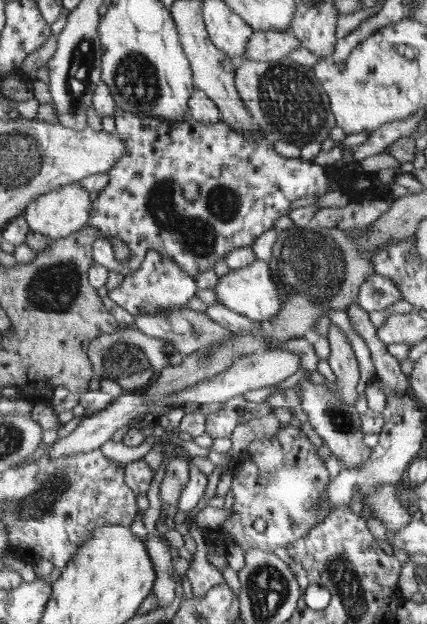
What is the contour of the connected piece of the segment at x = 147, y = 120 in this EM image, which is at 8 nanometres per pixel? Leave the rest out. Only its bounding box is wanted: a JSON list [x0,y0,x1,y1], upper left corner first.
[89,105,388,279]

